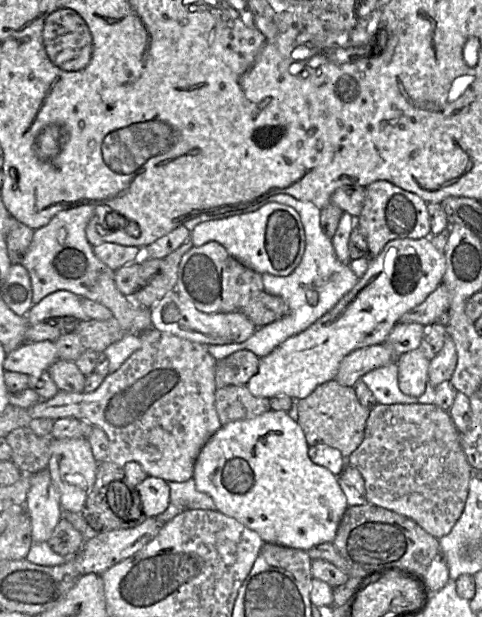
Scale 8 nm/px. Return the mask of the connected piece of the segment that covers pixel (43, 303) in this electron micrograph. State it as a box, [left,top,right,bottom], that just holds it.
[27,290,90,324]

